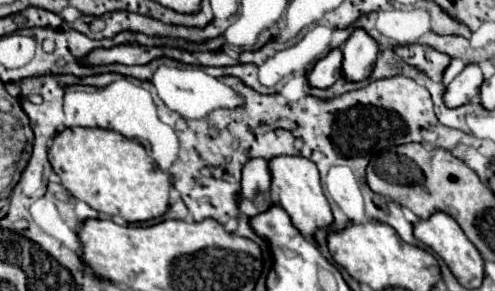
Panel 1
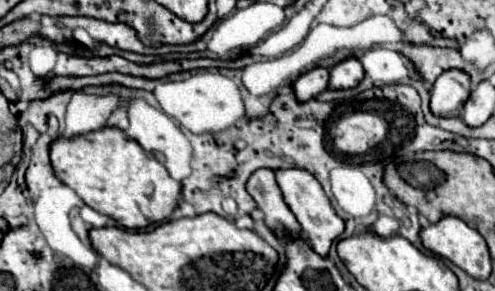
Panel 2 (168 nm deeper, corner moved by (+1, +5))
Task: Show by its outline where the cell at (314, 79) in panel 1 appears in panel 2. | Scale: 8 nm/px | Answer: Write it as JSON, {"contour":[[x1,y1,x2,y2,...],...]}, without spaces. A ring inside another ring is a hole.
{"contour":[[311,69,293,83,293,89,299,101,309,101,323,89,327,89,327,83,329,83,329,69]]}

